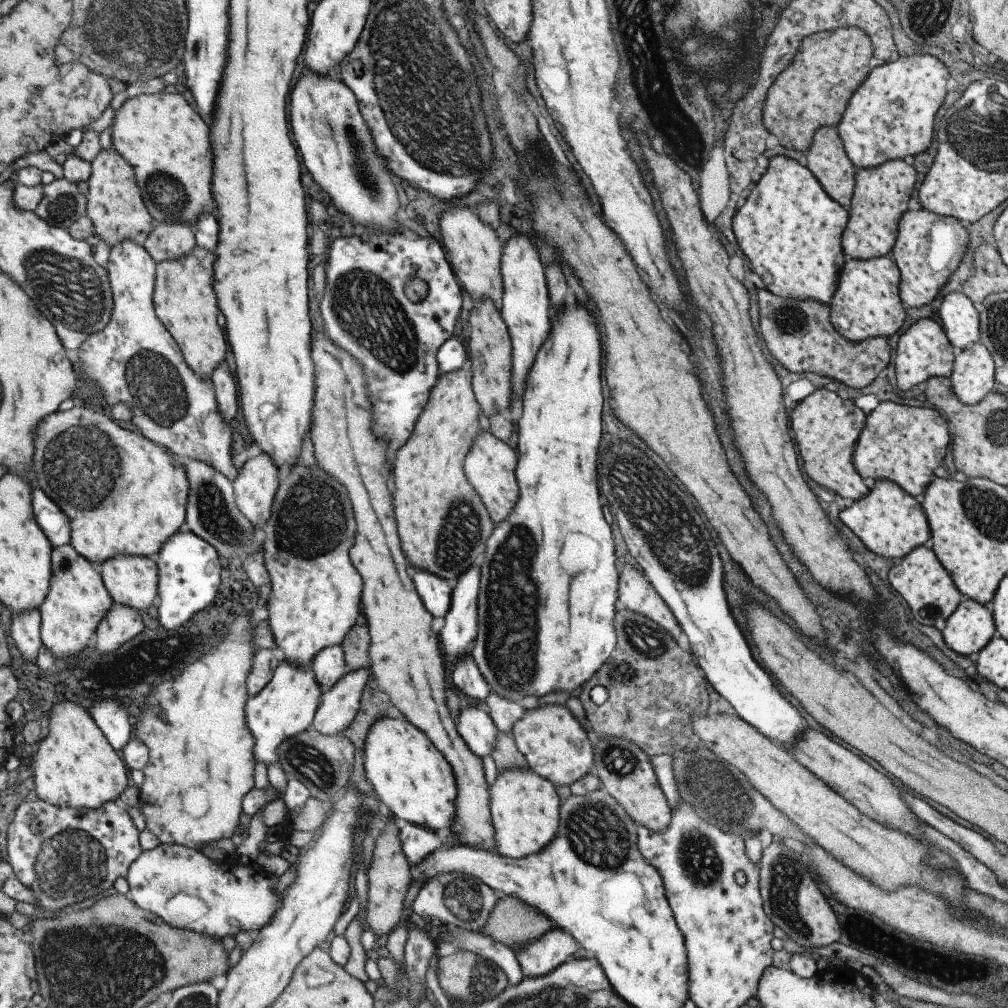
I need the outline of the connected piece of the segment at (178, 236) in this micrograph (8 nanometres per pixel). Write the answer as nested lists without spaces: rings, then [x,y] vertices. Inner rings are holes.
[[[188,222],[154,223],[144,243],[145,249],[156,263],[184,258],[194,250],[194,246],[196,240]]]

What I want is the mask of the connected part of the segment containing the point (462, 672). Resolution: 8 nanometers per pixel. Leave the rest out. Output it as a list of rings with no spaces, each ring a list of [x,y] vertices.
[[[464,656],[460,664],[453,665],[452,682],[460,692],[476,700],[485,700],[491,692],[472,656]]]

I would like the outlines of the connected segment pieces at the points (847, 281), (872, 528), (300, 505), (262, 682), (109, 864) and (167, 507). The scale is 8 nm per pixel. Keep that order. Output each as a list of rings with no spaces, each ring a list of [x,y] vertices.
[[[891,256],[870,260],[846,258],[836,294],[829,304],[832,326],[852,342],[892,336],[902,328],[906,319],[907,307],[899,296],[899,286],[900,270]]]
[[[886,479],[877,480],[866,496],[840,511],[840,520],[862,540],[868,550],[886,558],[904,558],[914,548],[929,545],[931,540],[923,506],[898,484]]]
[[[300,464],[288,468],[281,473],[272,512],[262,531],[265,533],[263,563],[272,584],[268,620],[274,640],[288,664],[311,666],[320,650],[342,644],[358,618],[362,578],[348,558],[356,536],[356,520],[348,490],[336,484],[332,476],[324,474],[322,468],[310,470]]]
[[[258,649],[252,658],[252,670],[248,674],[247,692],[249,696],[260,694],[270,680],[281,661],[276,658],[272,649]]]
[[[40,798],[29,802],[24,800],[16,809],[14,819],[8,828],[7,860],[15,877],[28,889],[29,898],[38,900],[42,908],[52,912],[88,900],[112,888],[119,877],[126,878],[132,862],[138,860],[143,851],[138,842],[139,834],[125,806],[119,806],[116,801],[107,802],[98,809],[78,810],[72,806],[50,804]]]
[[[78,403],[69,410],[56,410],[56,412],[52,412],[52,414],[46,416],[46,418],[38,424],[38,428],[36,428],[34,448],[36,448],[36,450],[33,456],[33,462],[35,464],[33,470],[36,474],[38,486],[40,486],[44,494],[46,494],[48,498],[53,499],[53,501],[60,506],[62,512],[68,516],[71,530],[69,543],[76,549],[76,552],[80,553],[80,556],[84,556],[86,560],[90,560],[96,567],[102,564],[104,560],[110,560],[112,556],[118,556],[120,554],[124,554],[124,556],[136,555],[146,557],[156,555],[160,552],[162,544],[164,544],[170,536],[178,532],[180,526],[184,524],[190,484],[182,460],[174,459],[174,457],[170,455],[170,452],[166,450],[166,447],[152,442],[137,430],[112,420],[105,409]]]

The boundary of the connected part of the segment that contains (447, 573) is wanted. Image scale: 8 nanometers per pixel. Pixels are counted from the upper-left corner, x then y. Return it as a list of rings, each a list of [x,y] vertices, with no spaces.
[[[462,368],[441,374],[432,388],[430,400],[420,413],[412,436],[393,458],[394,490],[392,504],[401,548],[409,566],[426,570],[444,580],[455,582],[463,572],[470,569],[474,560],[486,550],[486,540],[492,536],[495,524],[482,499],[464,474],[464,460],[472,442],[480,434],[480,405],[471,385],[472,372]]]

